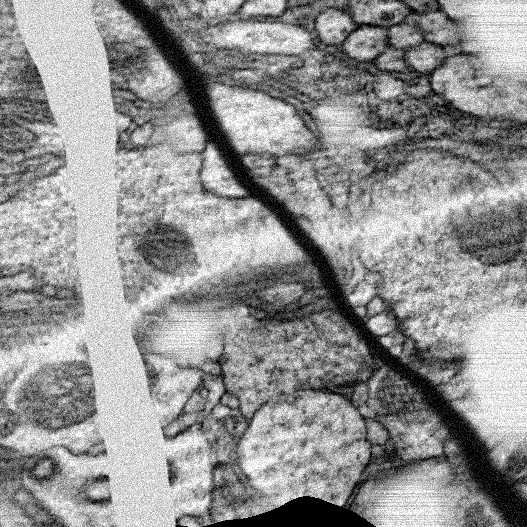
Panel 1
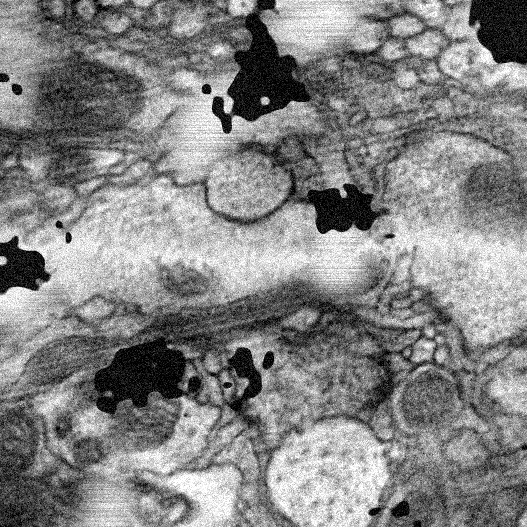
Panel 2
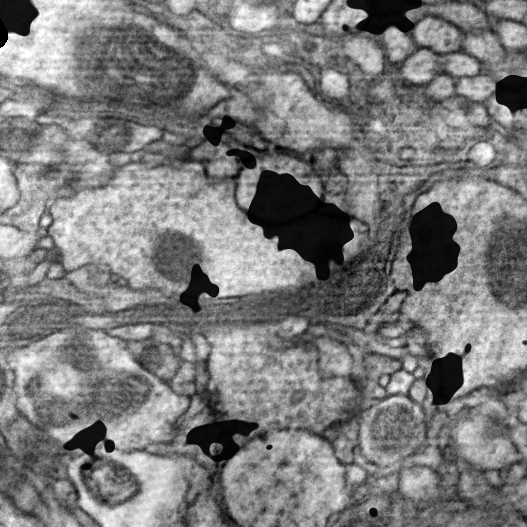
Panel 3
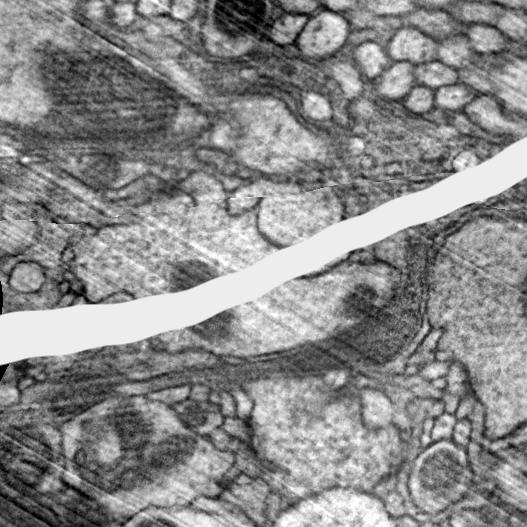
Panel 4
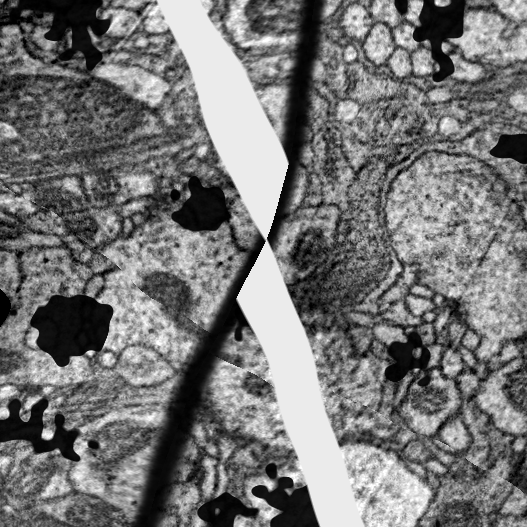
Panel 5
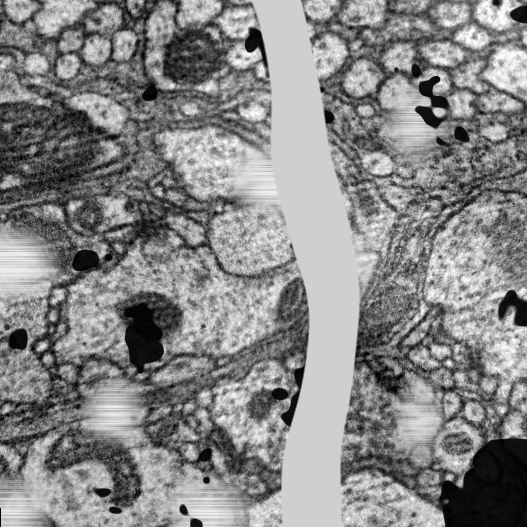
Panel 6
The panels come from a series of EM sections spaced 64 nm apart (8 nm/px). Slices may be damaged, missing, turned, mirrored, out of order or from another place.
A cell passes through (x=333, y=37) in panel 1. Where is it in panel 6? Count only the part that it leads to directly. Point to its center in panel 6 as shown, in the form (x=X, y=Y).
(x=366, y=75)

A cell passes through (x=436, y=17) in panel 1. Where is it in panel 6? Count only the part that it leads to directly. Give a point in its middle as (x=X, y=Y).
(x=443, y=54)

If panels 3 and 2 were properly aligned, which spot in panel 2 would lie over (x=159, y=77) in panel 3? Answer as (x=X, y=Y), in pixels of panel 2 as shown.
(x=109, y=99)

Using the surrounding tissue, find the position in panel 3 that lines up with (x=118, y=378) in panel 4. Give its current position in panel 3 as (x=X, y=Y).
(x=77, y=309)

